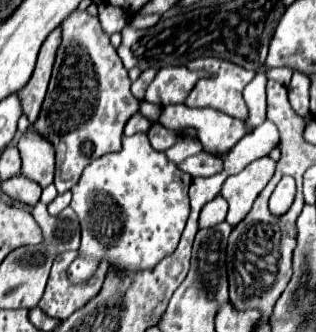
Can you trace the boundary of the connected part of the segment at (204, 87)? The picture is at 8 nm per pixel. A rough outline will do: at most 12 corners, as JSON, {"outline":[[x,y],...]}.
{"outline":[[216,57],[186,63],[210,71],[184,99],[246,121],[242,89],[256,75]]}

